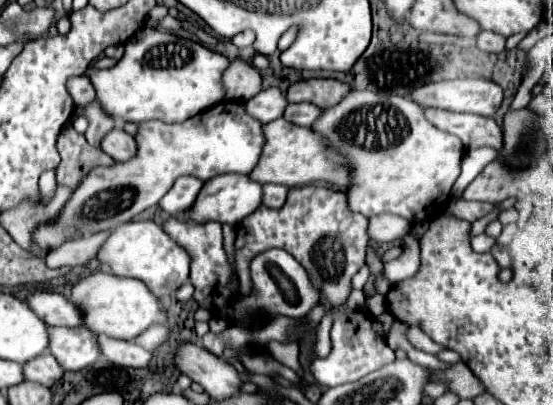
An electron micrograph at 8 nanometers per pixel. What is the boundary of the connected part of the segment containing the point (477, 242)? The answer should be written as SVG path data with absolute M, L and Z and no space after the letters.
M479 234L471 240L471 246L473 246L475 252L489 252L493 244L495 244L495 238L491 238L487 234Z

